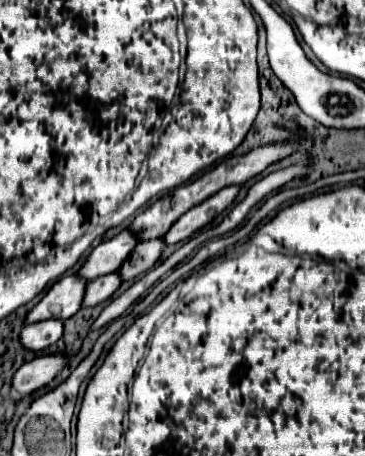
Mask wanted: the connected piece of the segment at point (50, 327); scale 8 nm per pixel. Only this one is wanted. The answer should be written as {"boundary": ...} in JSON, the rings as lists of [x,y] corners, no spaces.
{"boundary":[[[45,319],[39,323],[25,325],[25,329],[21,331],[21,343],[27,349],[41,351],[41,349],[53,345],[57,339],[61,339],[61,335],[63,335],[63,321],[61,319]]]}

